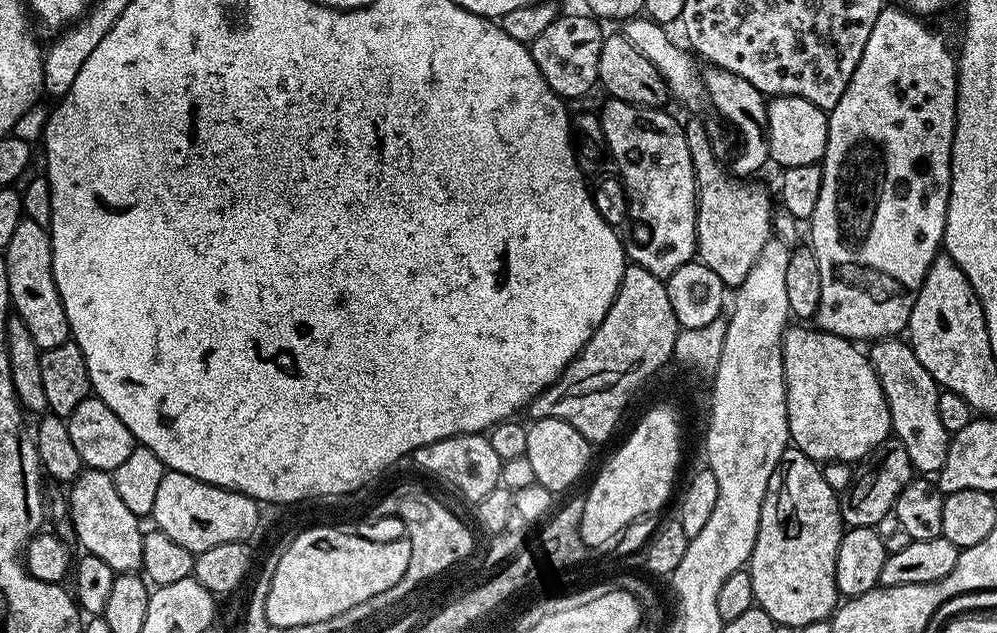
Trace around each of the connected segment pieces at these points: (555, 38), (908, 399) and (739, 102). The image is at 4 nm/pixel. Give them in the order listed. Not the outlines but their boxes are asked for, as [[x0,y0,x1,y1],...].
[[530,15,605,102],[866,338,950,473],[702,67,769,178]]

